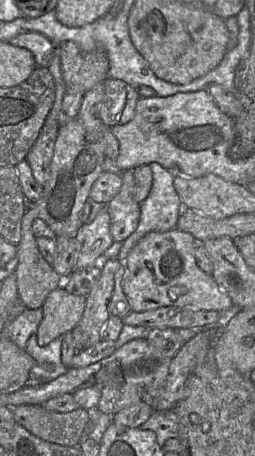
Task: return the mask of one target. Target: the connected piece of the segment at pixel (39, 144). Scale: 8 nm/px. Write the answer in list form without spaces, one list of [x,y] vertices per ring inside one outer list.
[[[58,118],[53,121],[45,121],[41,132],[26,156],[35,180],[42,187],[47,184],[50,178],[50,165],[59,126]]]

